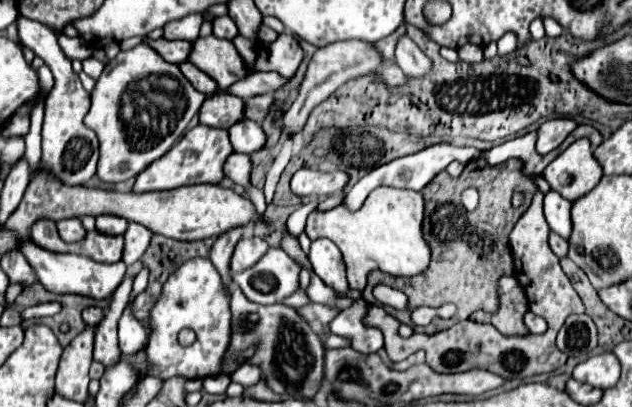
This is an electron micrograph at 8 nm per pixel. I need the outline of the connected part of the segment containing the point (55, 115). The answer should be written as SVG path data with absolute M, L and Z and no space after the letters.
M19 16L19 38L21 42L31 48L35 52L35 56L43 58L45 64L51 68L53 78L55 78L55 86L49 92L49 96L45 98L45 120L43 120L43 170L49 172L51 176L55 176L59 182L67 184L67 186L83 186L97 168L97 138L95 132L89 130L83 124L85 114L89 112L91 100L89 94L85 92L85 88L81 86L79 76L73 72L71 68L71 60L65 56L65 52L61 50L59 42L57 42L57 34L49 28L43 26L41 22L29 20Z

